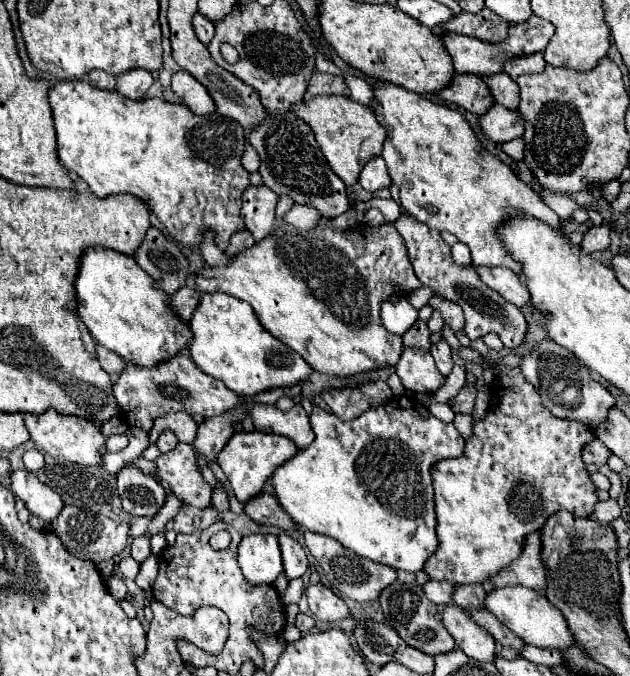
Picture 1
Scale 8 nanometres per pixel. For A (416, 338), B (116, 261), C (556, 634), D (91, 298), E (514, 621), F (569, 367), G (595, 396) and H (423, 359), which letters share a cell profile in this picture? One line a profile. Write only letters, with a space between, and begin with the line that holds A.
A
B D
C E
F G
H

